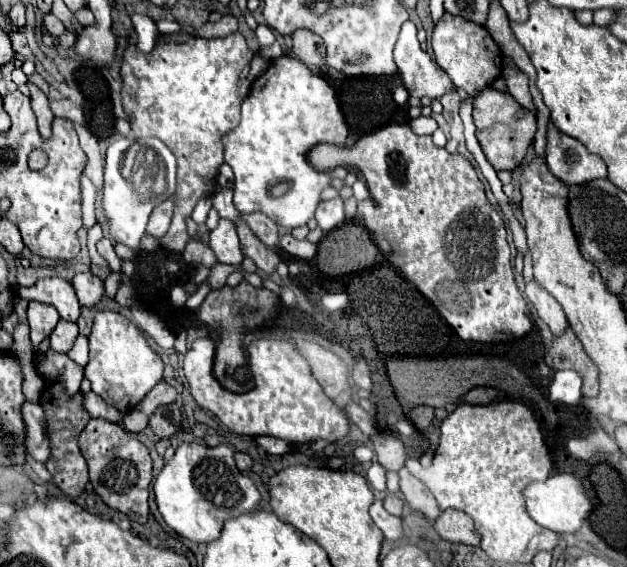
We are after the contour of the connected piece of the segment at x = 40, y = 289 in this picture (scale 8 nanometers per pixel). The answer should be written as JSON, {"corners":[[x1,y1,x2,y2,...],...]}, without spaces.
{"corners":[[47,276,35,282,35,286,19,290,17,292,21,298,27,300,37,300,37,302,47,302,57,308,63,320,75,322,81,314,81,304,75,296,75,290,71,282,59,278,59,276]]}

